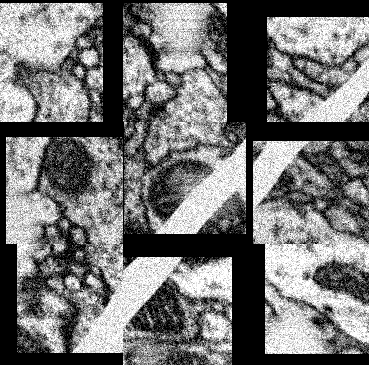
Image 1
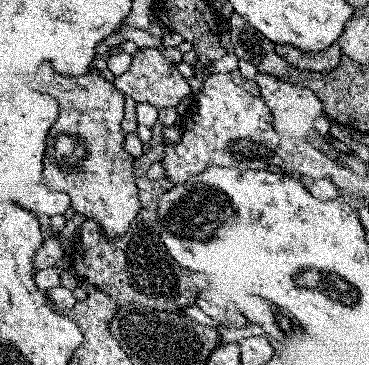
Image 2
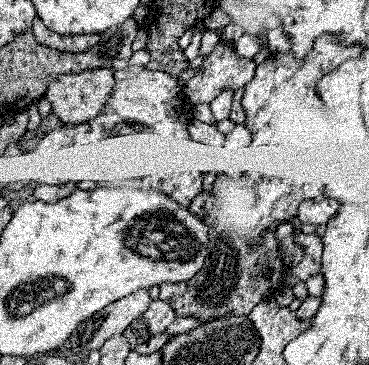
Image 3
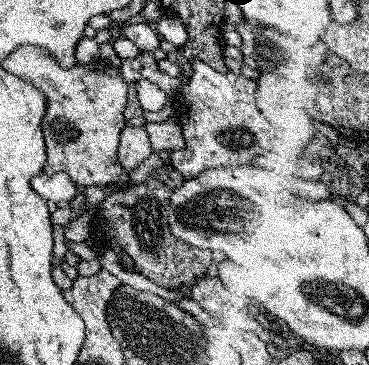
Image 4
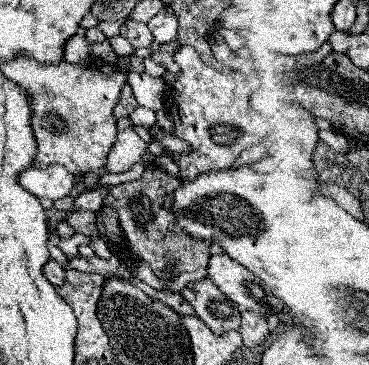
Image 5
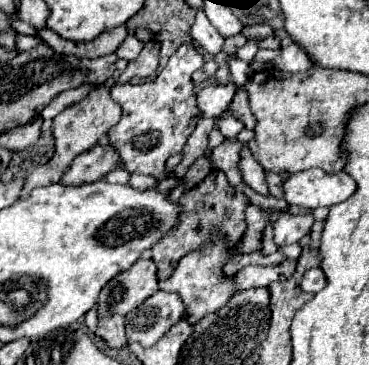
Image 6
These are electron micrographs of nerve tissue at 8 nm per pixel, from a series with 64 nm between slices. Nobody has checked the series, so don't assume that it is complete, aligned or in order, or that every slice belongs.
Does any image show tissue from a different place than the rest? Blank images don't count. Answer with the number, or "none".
none

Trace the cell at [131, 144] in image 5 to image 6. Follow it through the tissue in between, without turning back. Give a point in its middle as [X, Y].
[254, 176]

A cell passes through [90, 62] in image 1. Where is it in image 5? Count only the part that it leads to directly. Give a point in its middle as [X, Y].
[122, 49]

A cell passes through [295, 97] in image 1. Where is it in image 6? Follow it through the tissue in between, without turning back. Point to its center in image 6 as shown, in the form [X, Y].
[77, 129]

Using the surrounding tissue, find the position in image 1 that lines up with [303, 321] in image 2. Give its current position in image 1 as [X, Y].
[332, 318]

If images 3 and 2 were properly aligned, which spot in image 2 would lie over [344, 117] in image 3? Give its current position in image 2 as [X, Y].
[25, 142]

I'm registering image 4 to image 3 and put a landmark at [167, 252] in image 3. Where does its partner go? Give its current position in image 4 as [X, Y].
[203, 224]

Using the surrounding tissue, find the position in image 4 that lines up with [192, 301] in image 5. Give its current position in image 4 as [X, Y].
[199, 303]

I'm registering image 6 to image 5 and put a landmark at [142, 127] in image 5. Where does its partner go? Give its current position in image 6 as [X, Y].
[223, 137]

